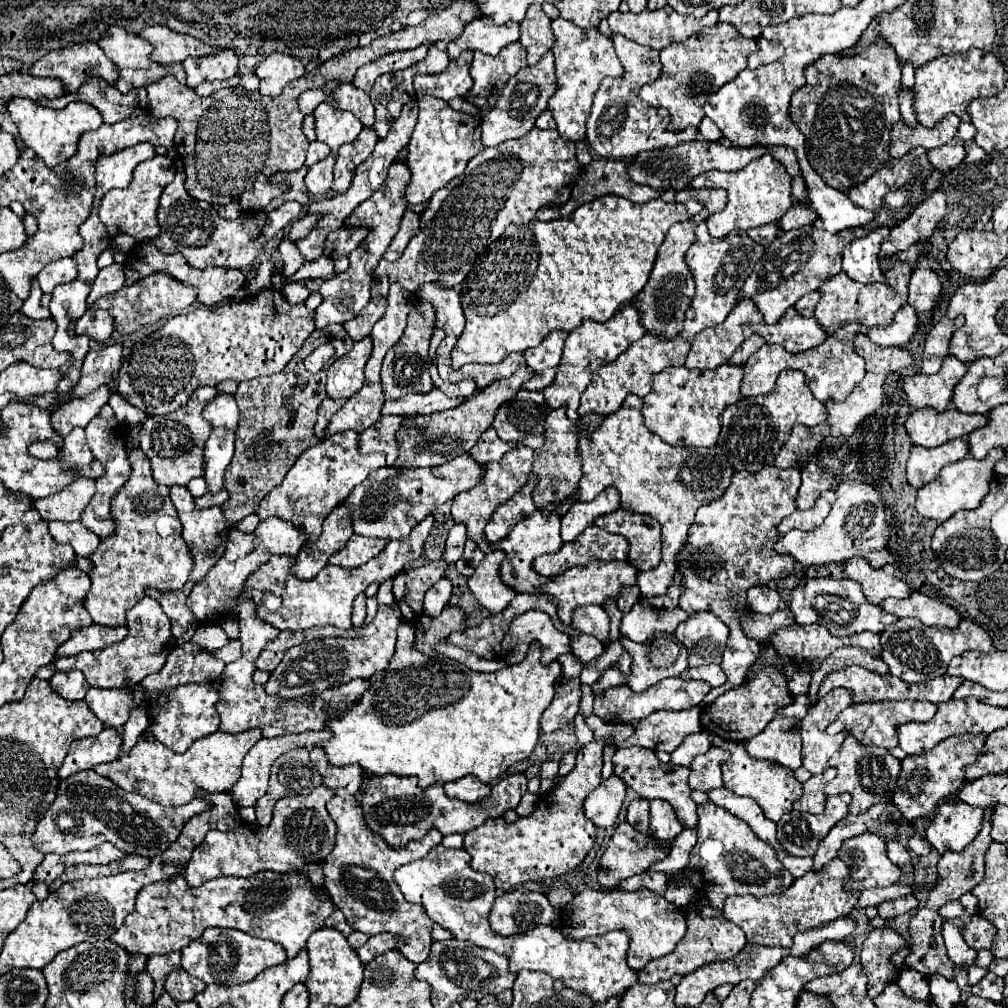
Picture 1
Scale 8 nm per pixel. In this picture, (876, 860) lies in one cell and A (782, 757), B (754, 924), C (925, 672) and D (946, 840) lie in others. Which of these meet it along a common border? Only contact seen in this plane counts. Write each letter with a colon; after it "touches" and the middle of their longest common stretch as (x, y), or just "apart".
A: apart
B: touches (849, 875)
C: apart
D: apart

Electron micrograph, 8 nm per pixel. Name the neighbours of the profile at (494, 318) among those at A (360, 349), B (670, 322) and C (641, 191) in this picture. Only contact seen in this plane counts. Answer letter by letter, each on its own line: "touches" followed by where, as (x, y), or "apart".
A: apart
B: touches (656, 254)
C: touches (597, 198)

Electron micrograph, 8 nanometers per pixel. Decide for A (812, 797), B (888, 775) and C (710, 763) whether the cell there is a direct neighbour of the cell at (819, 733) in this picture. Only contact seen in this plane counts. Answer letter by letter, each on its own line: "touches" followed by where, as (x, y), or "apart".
A: touches (822, 772)
B: touches (835, 752)
C: apart

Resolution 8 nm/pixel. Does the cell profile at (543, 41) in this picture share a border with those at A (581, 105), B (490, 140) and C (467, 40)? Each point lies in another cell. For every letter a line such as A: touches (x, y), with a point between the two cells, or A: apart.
A: touches (552, 33)
B: touches (539, 59)
C: touches (519, 32)

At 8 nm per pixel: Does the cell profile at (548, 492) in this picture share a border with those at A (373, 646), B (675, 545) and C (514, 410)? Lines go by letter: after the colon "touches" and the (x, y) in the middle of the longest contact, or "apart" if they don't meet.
A: apart
B: touches (580, 462)
C: touches (545, 421)

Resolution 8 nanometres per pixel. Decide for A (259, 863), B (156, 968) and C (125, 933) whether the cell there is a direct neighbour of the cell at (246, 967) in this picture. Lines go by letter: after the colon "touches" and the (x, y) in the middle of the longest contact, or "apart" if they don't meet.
A: apart
B: touches (180, 959)
C: touches (243, 932)

